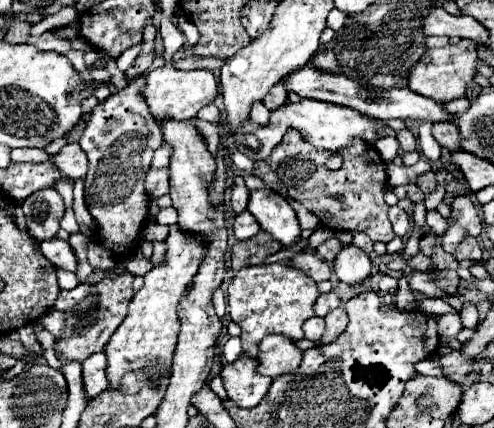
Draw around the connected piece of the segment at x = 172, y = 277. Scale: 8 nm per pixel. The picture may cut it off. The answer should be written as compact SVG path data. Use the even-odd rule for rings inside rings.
M170 226L166 246L168 246L166 262L160 266L154 266L144 276L144 288L134 294L128 306L128 316L104 346L104 352L108 356L106 376L110 382L110 388L114 390L120 386L120 380L126 372L140 372L144 368L158 366L160 374L168 374L170 370L168 366L172 366L176 334L180 330L176 308L180 298L184 296L184 290L188 288L188 282L192 282L192 278L196 276L196 270L204 256L204 246L202 242L198 242L196 236L182 234L178 226Z

